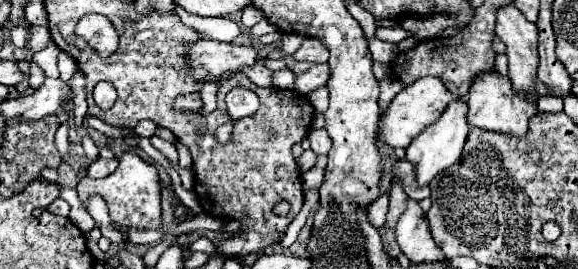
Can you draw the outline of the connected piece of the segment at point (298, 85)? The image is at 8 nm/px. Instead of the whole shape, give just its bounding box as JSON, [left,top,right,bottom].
[268,48,329,95]

